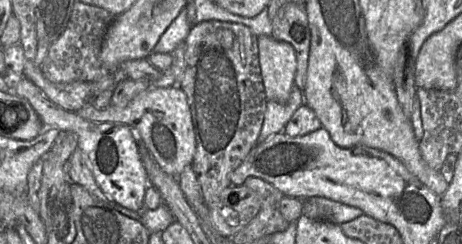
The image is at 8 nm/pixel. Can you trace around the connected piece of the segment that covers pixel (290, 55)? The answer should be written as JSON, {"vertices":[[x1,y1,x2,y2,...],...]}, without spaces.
{"vertices":[[258,36,258,54,267,101,286,103,295,83,296,54,293,47,272,36]]}

